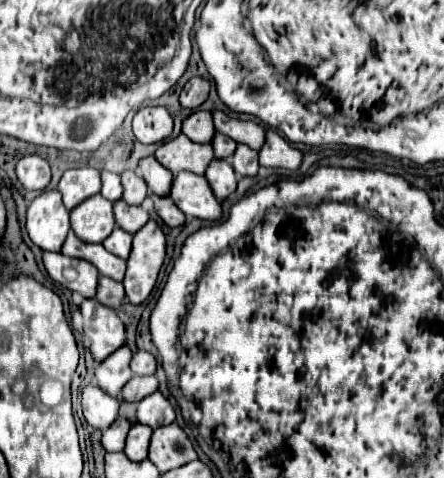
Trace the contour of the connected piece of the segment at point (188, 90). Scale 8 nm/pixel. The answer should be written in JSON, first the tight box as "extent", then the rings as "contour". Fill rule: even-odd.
{"extent":[181,77,209,109],"contour":[[[193,77],[187,81],[181,93],[181,107],[197,109],[209,95],[209,81],[201,77]]]}

